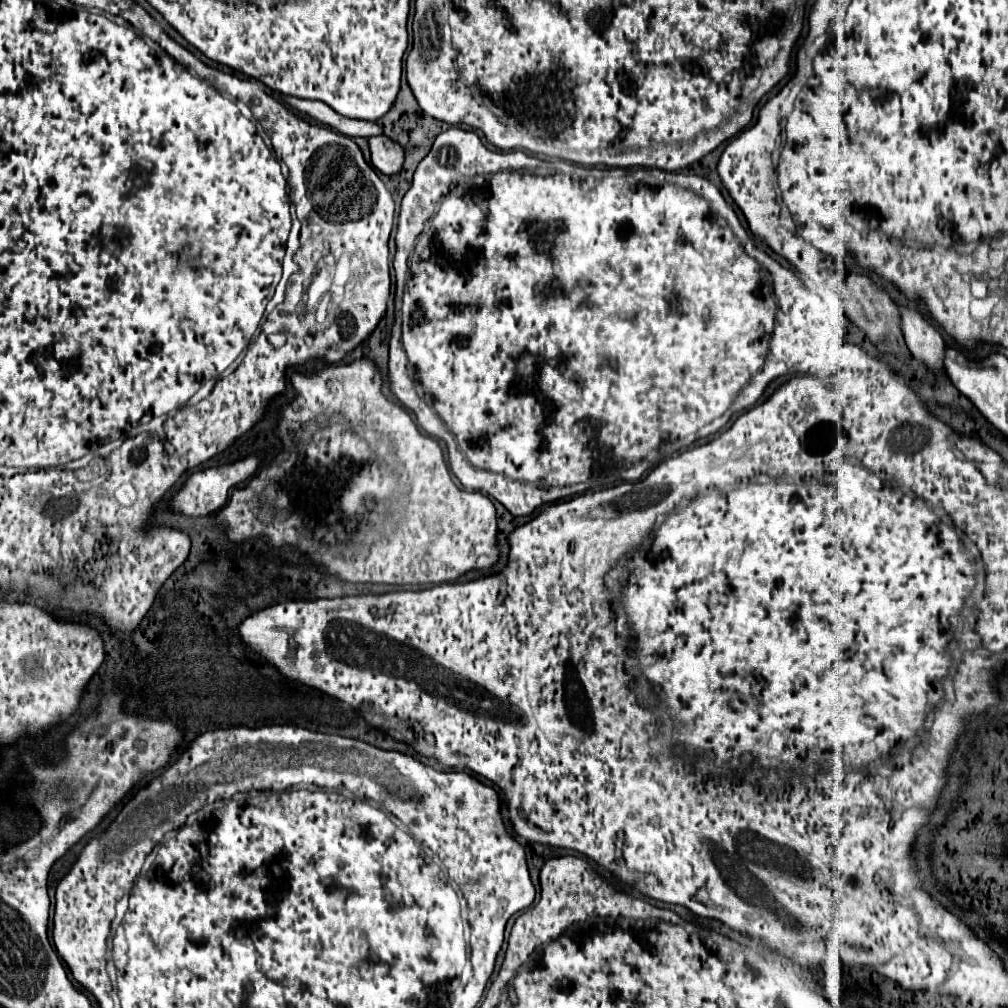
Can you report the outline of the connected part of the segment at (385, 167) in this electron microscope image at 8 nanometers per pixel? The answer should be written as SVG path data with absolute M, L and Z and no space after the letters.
M387 136L369 138L371 162L383 174L397 174L403 166L403 148Z

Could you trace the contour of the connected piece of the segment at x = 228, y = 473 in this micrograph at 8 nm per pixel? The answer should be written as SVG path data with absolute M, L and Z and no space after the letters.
M251 454L235 464L229 464L229 466L219 466L219 468L207 468L207 470L199 470L195 472L193 476L189 476L189 480L185 482L185 486L175 494L173 498L173 508L175 510L181 510L183 514L187 516L207 516L207 514L213 514L217 512L219 508L223 508L223 504L227 502L227 496L229 496L229 490L247 480L249 476L255 474L257 466L259 466L259 460L261 456L259 454Z

